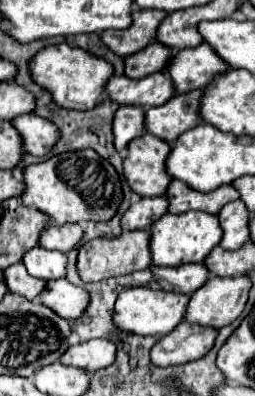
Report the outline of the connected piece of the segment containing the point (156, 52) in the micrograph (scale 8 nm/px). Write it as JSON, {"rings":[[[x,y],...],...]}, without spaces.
{"rings":[[[149,43],[145,49],[123,59],[125,75],[131,79],[141,79],[143,75],[163,71],[165,61],[169,57],[171,57],[171,51],[165,49],[161,43]]]}

